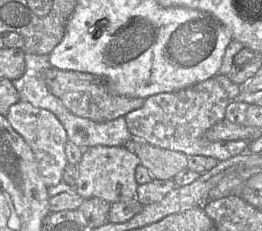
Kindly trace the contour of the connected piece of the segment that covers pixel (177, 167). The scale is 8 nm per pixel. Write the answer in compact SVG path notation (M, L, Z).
M132 138L125 146L137 155L141 165L148 169L154 179L173 179L182 170L187 169L188 156L179 152L155 145L151 145L142 139Z

